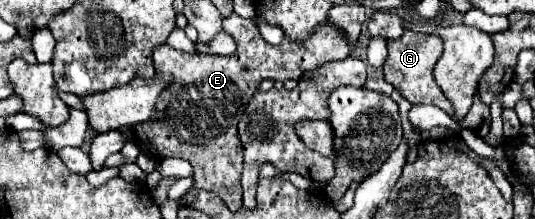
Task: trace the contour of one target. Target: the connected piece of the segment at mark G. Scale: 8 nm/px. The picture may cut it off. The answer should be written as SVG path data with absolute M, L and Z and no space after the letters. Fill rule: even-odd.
M405 30L401 38L389 40L387 48L389 48L389 56L383 64L383 78L391 82L411 104L435 104L441 110L445 110L449 116L453 116L451 102L447 100L447 96L443 96L441 88L435 84L433 78L433 66L443 54L443 38L435 34Z

